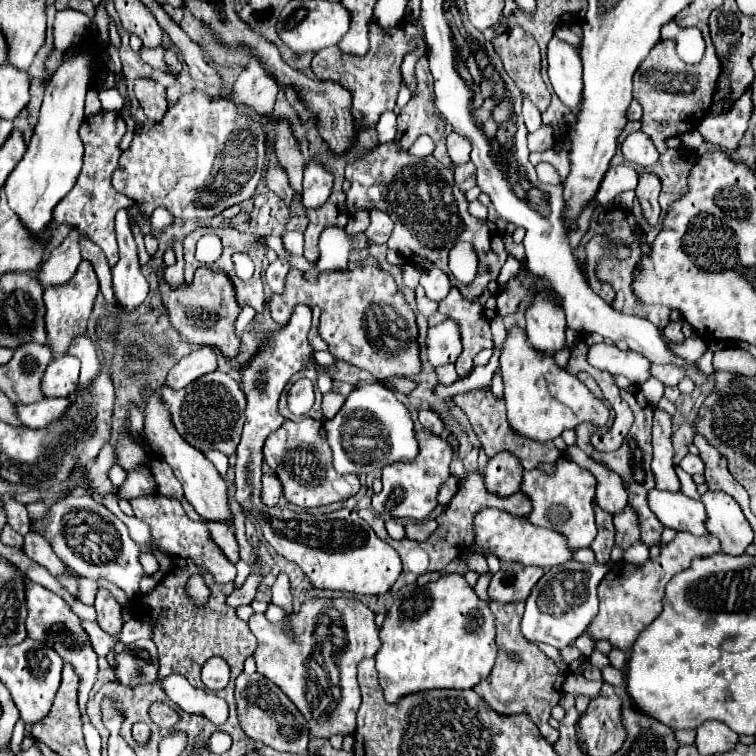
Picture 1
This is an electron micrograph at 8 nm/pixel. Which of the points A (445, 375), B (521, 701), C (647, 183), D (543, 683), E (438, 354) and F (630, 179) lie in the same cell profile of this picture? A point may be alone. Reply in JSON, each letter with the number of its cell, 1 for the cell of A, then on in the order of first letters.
{"A":1,"B":2,"C":3,"D":2,"E":4,"F":5}

